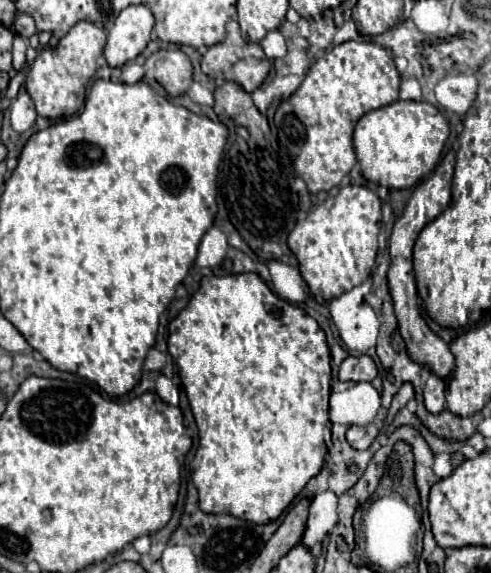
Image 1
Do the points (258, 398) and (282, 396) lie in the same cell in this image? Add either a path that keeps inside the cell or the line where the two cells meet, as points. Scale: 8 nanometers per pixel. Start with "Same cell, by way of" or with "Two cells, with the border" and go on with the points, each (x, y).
Same cell, by way of (268, 402)

